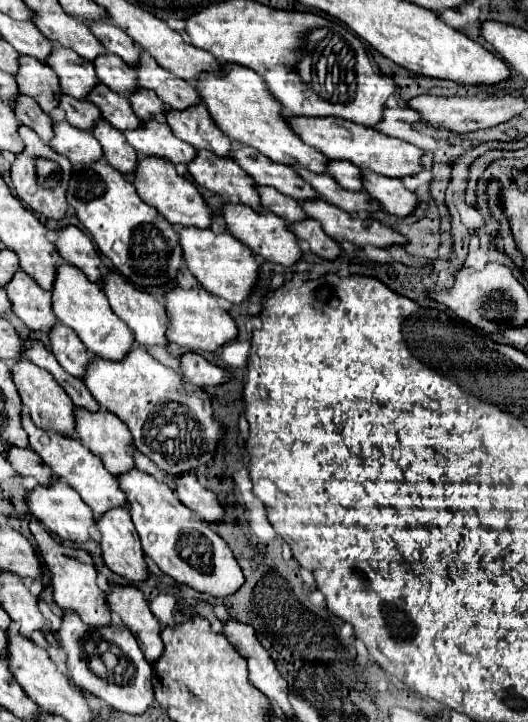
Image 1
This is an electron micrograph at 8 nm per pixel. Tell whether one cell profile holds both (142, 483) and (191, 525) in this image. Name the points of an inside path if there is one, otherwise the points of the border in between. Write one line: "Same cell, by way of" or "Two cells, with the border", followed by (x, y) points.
Same cell, by way of (189, 525)

